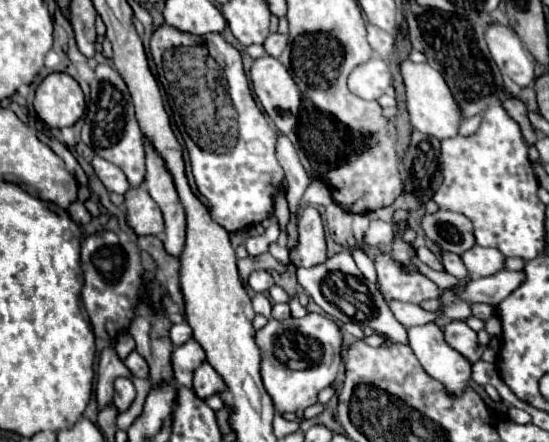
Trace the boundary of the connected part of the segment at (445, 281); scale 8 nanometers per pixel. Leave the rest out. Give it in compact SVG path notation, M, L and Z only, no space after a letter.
M415 258L415 264L417 264L417 268L419 268L431 282L435 282L439 288L455 288L455 286L457 286L457 278L455 278L455 276L445 274L445 272L435 272L435 270L427 268L423 262L419 262L417 258Z

